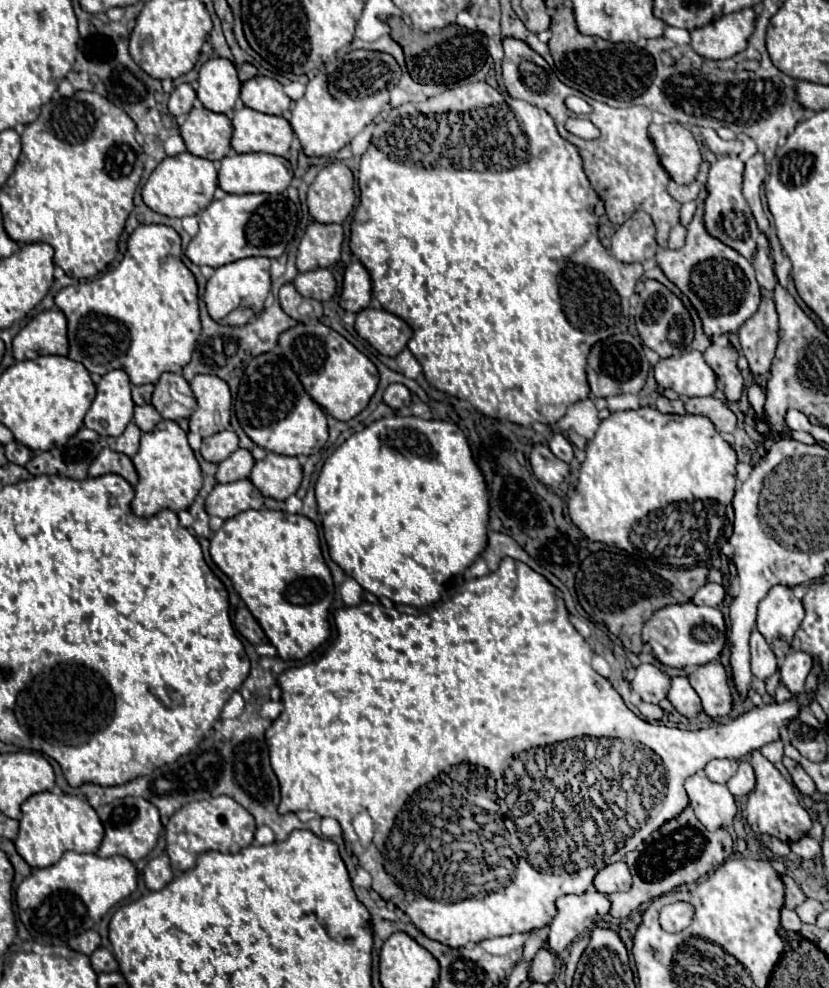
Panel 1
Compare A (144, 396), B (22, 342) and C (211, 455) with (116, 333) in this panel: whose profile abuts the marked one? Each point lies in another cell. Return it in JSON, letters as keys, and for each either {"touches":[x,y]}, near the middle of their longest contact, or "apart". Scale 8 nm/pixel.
{"A":{"touches":[142,384]},"B":{"touches":[67,327]},"C":"apart"}

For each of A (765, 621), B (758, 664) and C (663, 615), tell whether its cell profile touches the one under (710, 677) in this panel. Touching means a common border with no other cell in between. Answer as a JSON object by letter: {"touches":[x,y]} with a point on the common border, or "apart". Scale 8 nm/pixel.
{"A":"apart","B":"apart","C":{"touches":[703,664]}}

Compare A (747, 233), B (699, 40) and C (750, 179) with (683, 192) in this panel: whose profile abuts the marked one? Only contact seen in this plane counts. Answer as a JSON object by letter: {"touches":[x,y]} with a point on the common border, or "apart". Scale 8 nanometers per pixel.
{"A":{"touches":[708,171]},"B":"apart","C":"apart"}

